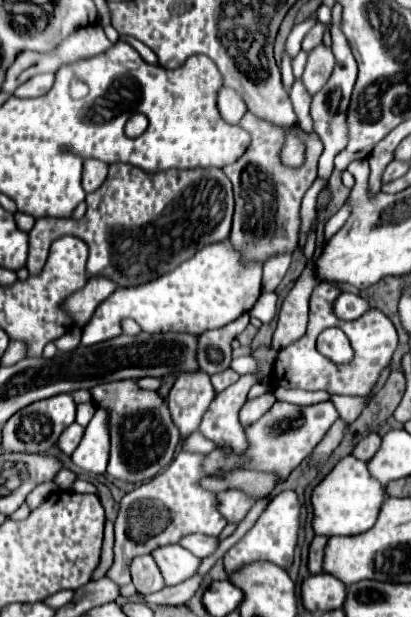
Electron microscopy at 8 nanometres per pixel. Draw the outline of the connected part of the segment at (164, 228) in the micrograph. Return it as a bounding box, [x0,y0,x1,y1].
[26,164,234,286]

